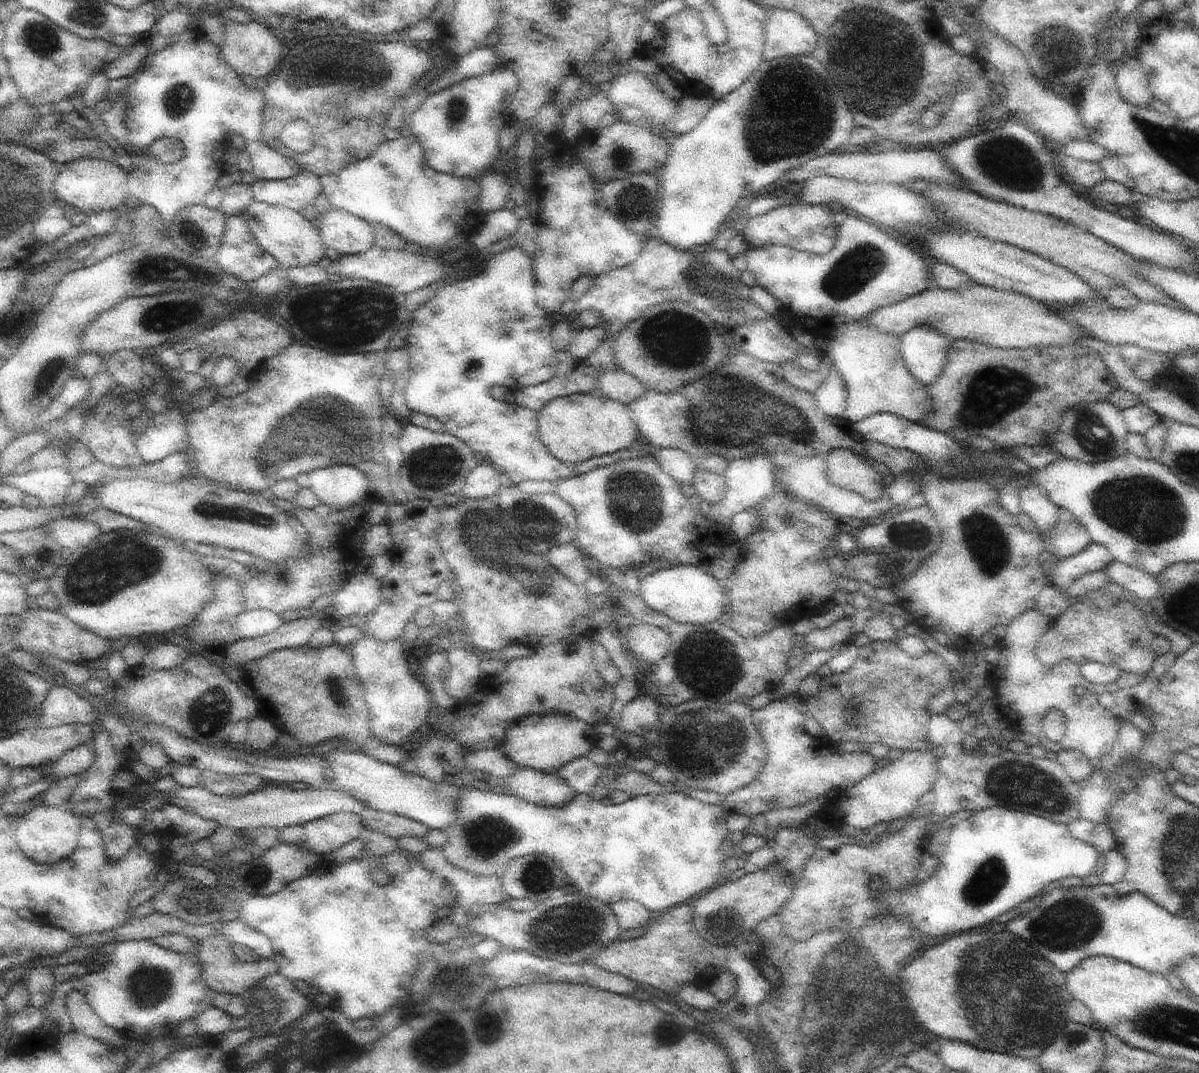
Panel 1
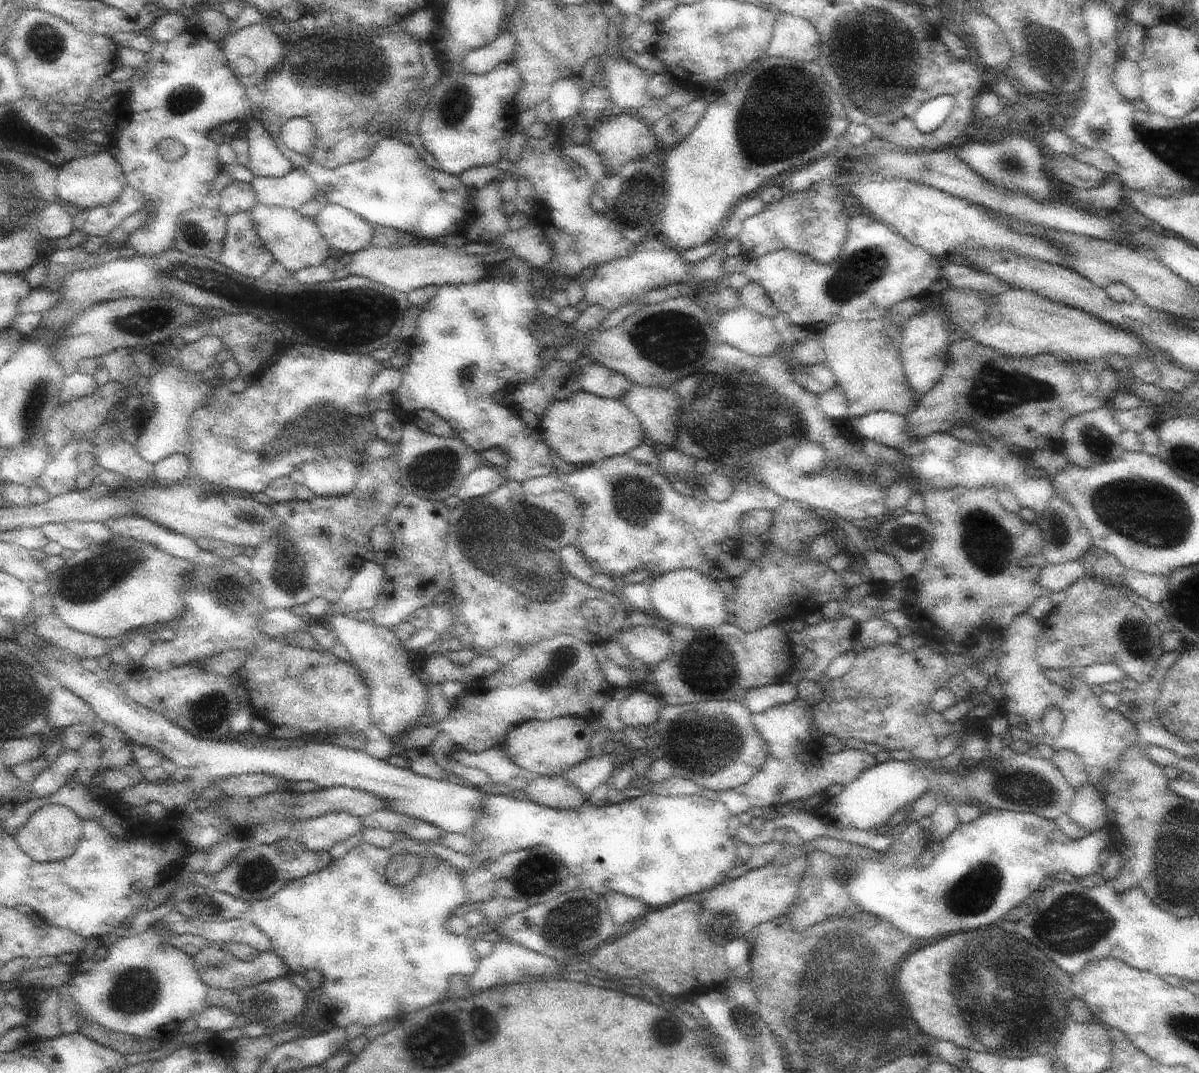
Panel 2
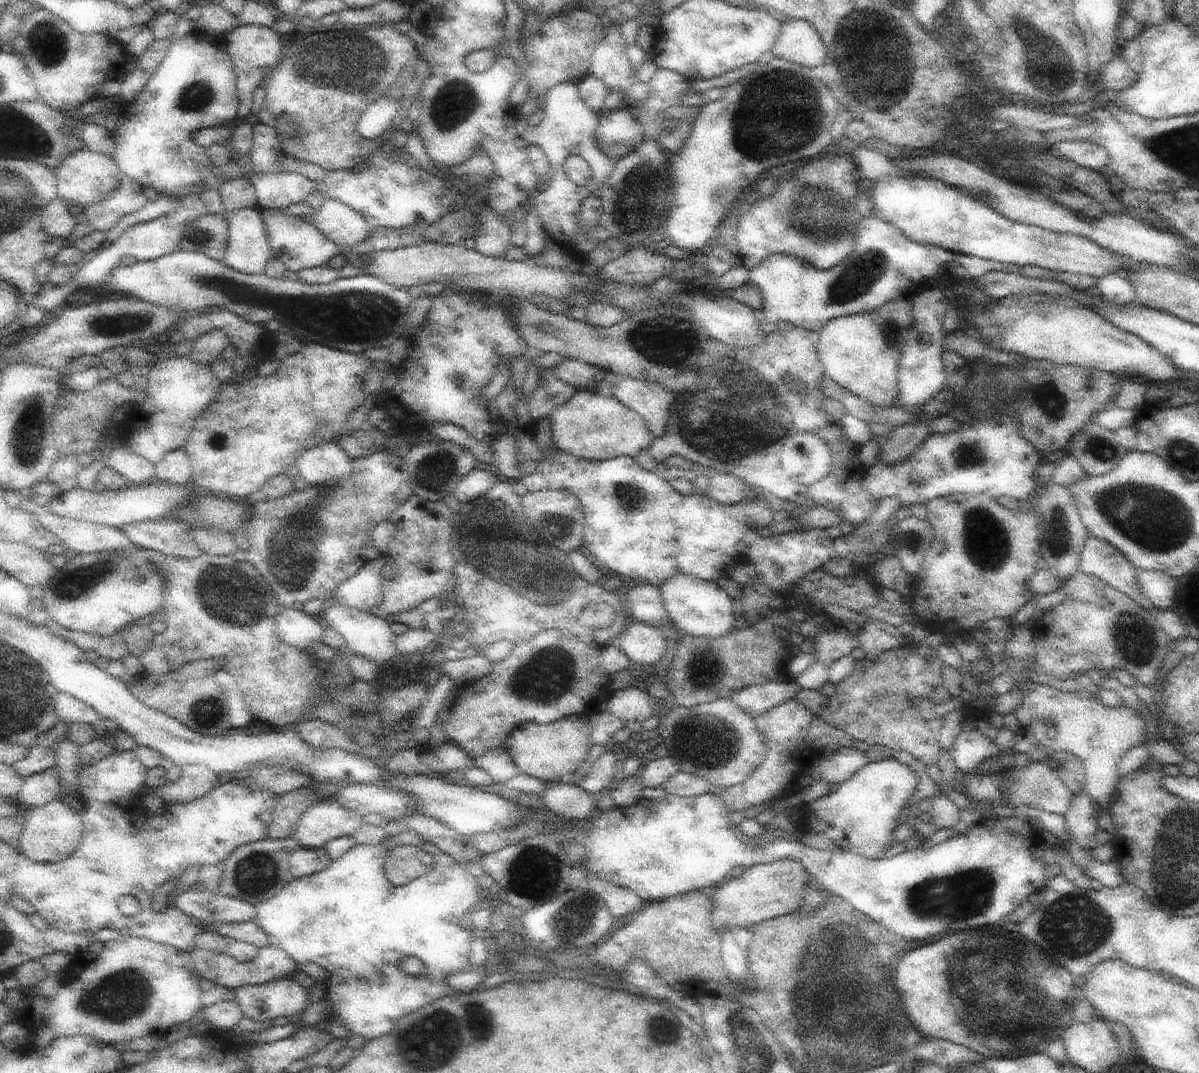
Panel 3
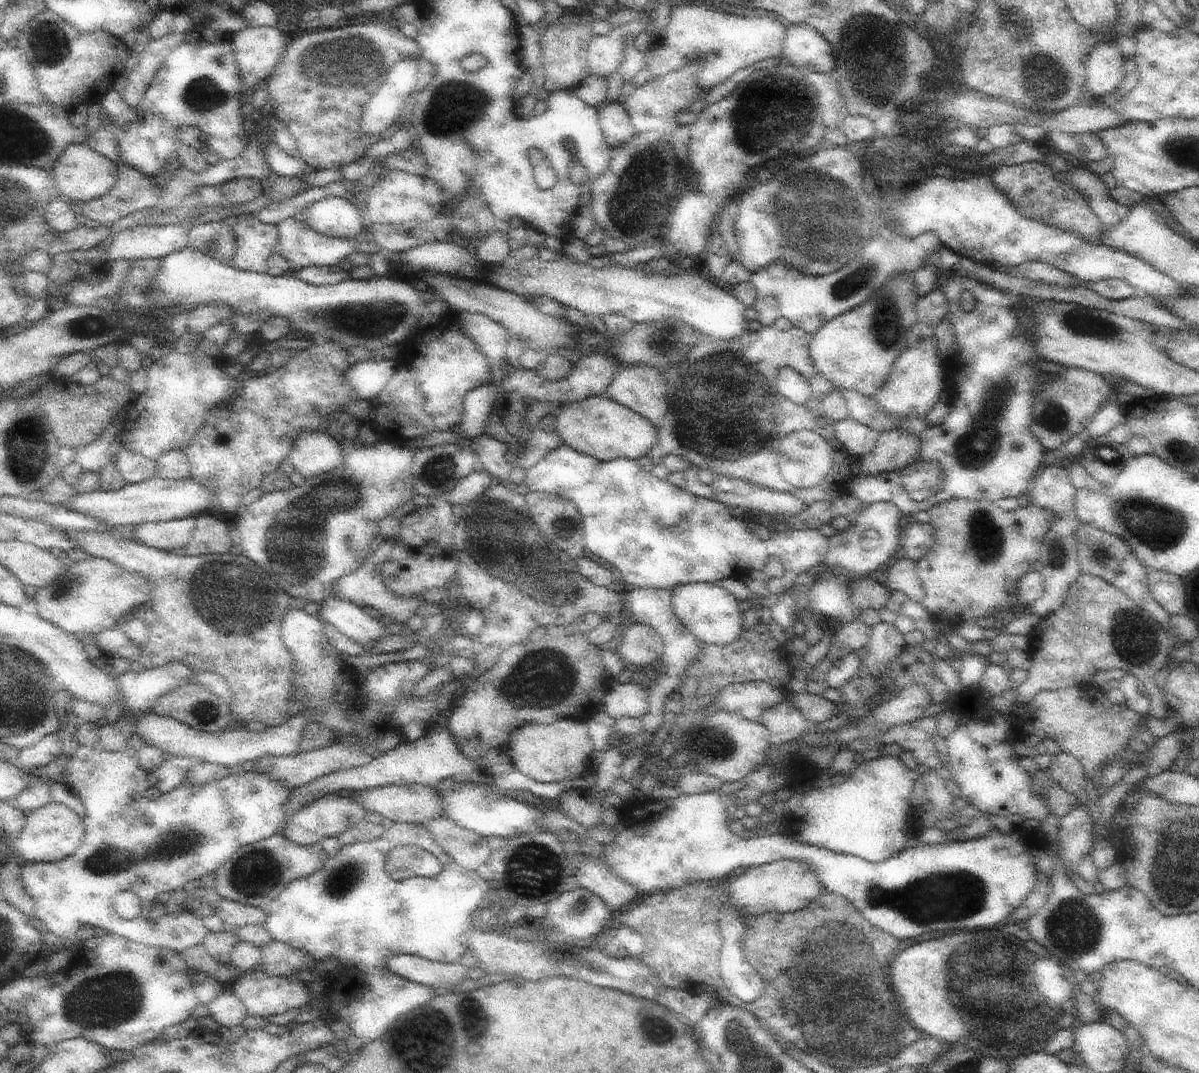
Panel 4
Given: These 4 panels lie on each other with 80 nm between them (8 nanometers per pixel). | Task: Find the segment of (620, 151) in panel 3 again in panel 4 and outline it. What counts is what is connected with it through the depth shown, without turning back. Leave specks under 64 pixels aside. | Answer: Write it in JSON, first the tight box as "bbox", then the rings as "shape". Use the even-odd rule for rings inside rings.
{"bbox":[597,101,635,148],"shape":[[[604,101],[597,108],[599,123],[610,148],[623,145],[635,135],[635,128],[620,102]]]}

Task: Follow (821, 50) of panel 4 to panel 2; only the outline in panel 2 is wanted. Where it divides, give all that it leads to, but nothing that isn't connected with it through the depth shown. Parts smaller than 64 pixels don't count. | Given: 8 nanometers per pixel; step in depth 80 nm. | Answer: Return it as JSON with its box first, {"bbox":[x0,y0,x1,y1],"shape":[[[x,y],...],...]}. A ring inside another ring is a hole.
{"bbox":[766,15,821,60],"shape":[[[776,15],[766,56],[796,60],[816,60],[821,40],[816,27],[804,17]]]}

